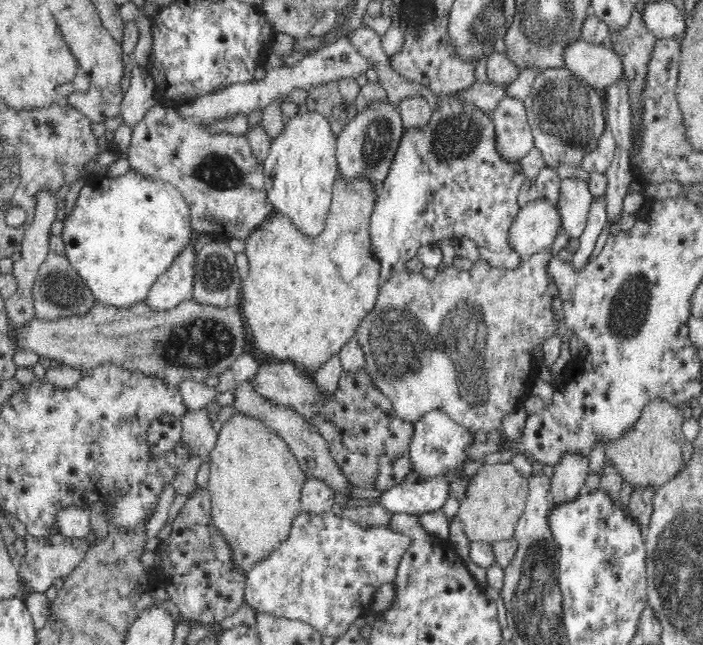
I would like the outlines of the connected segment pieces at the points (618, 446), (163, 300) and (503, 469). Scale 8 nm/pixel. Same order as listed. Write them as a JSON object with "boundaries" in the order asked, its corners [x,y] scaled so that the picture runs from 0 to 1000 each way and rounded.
{"boundaries":[[[[943,617],[929,619],[913,633],[905,657],[895,662],[882,681],[866,681],[859,687],[861,707],[898,757],[935,757],[962,741],[970,726],[970,693],[976,684],[970,671],[972,653],[970,631]]],[[[276,363],[272,375],[262,381],[262,388],[248,400],[248,406],[239,412],[216,442],[215,454],[205,467],[216,482],[239,482],[253,474],[263,465],[273,464],[275,431],[277,423],[277,406],[282,377]]],[[[720,718],[687,721],[669,738],[666,757],[653,781],[650,798],[669,840],[708,840],[731,834],[734,811],[745,794],[751,769],[751,746],[728,721]]]]}

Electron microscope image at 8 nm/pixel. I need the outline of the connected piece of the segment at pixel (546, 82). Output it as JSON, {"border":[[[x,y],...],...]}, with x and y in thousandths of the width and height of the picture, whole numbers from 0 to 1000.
{"border":[[[805,104],[777,105],[764,116],[752,147],[744,155],[750,181],[758,202],[761,228],[768,233],[774,253],[791,264],[795,254],[825,257],[836,236],[842,236],[862,200],[863,186],[859,177],[858,146],[834,130],[831,122],[815,116]]]}

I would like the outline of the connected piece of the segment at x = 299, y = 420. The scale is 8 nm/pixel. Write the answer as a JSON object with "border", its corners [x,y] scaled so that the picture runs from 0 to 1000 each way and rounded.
{"border":[[[354,591],[339,595],[339,598],[331,602],[331,609],[334,622],[330,629],[341,640],[370,650],[381,664],[398,676],[398,681],[403,681],[420,704],[422,715],[438,740],[452,741],[475,761],[481,760],[484,766],[495,771],[499,750],[495,749],[495,743],[492,743],[489,733],[484,732],[484,724],[475,716],[469,704],[468,690],[457,678],[455,671],[450,670],[450,664],[445,664],[444,657],[440,657],[438,653],[427,645],[427,640],[413,634],[411,629],[397,628],[384,619],[376,617],[363,606],[363,600]]]}

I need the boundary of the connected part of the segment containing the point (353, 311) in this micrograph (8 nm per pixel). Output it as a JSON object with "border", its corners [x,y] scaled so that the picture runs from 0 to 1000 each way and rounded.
{"border":[[[481,267],[479,279],[474,290],[474,307],[471,309],[471,319],[468,321],[467,332],[462,341],[461,358],[452,366],[432,364],[427,360],[424,352],[415,349],[415,341],[407,332],[397,332],[393,329],[385,341],[370,347],[367,353],[361,355],[349,374],[349,392],[354,406],[353,428],[344,436],[344,485],[347,488],[349,504],[353,507],[353,515],[358,521],[358,530],[364,536],[364,543],[370,543],[376,552],[388,555],[397,561],[418,561],[427,574],[444,580],[458,571],[458,564],[464,564],[469,553],[475,549],[482,549],[484,541],[498,524],[504,522],[508,515],[508,505],[515,499],[515,495],[535,473],[543,434],[541,431],[541,408],[539,402],[533,400],[532,388],[529,384],[529,371],[526,371],[526,347],[528,335],[533,319],[538,293],[529,279],[518,278],[489,278],[489,273]]]}

